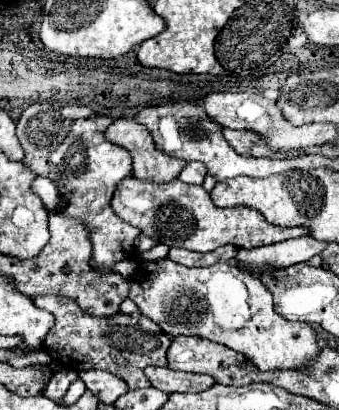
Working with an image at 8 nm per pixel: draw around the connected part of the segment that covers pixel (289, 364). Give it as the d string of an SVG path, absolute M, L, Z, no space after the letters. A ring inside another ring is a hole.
M160 259L156 263L146 263L140 267L140 273L130 281L130 299L138 305L140 313L150 317L154 323L162 327L162 331L170 337L180 335L198 335L216 343L222 343L242 355L258 367L260 371L276 371L276 369L298 369L304 371L318 357L320 345L316 331L302 321L286 321L282 319L272 305L272 295L266 285L238 269L230 263L216 263L212 267L184 267L170 259Z

